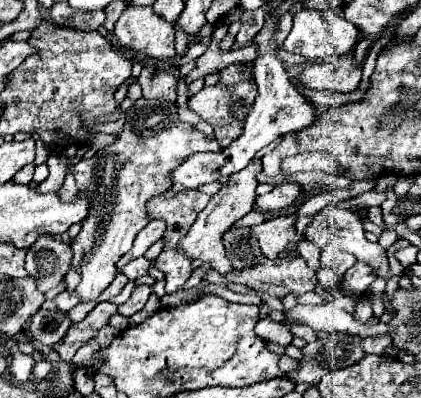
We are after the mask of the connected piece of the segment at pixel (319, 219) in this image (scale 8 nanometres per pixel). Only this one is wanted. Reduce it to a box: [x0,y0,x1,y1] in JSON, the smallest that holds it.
[304,205,392,281]

